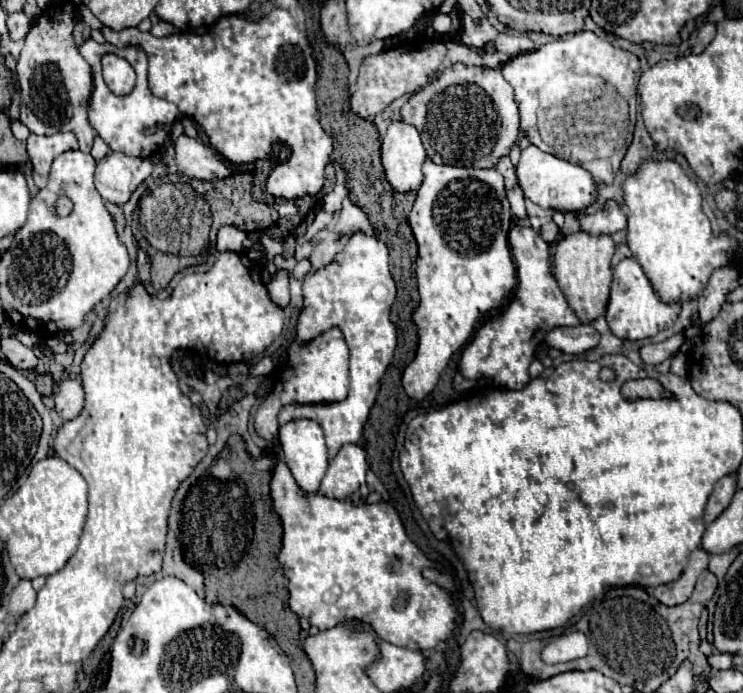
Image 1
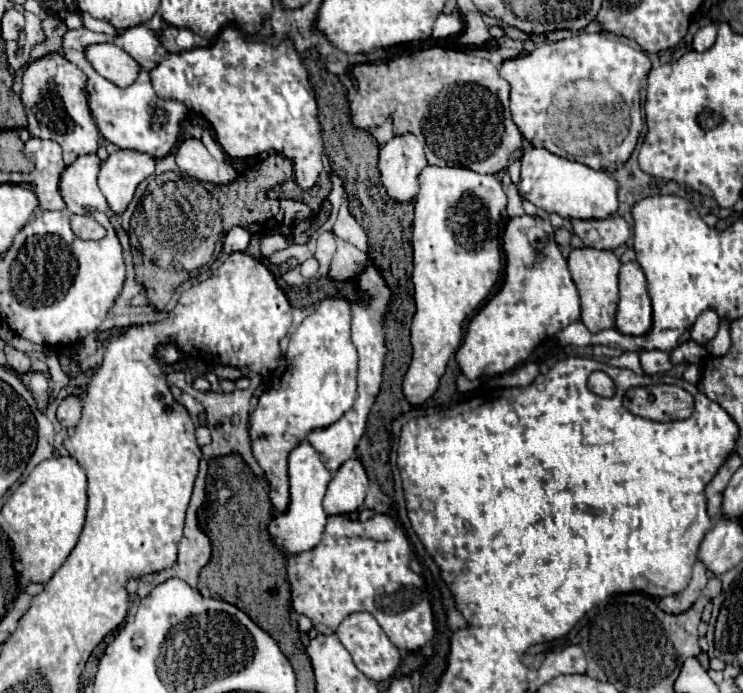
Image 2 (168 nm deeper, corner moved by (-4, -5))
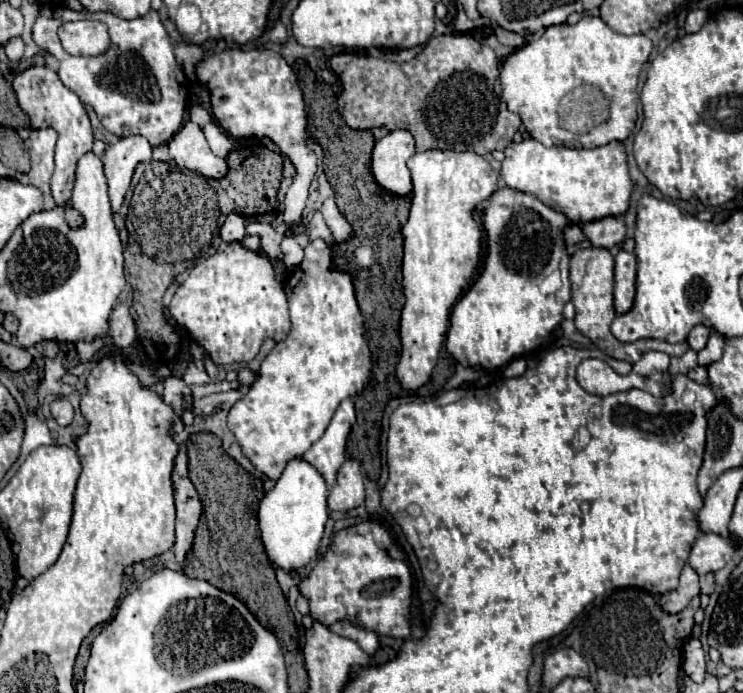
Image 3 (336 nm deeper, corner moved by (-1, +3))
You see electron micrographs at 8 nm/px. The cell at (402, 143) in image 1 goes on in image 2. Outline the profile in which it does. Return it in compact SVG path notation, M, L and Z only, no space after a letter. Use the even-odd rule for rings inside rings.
M414 134L394 136L380 150L380 178L390 198L410 202L418 194L418 174L426 166L424 148Z

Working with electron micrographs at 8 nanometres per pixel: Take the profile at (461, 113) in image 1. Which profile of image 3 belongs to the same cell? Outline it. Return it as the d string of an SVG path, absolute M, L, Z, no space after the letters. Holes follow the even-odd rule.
M445 34L439 38L431 38L411 62L403 64L361 54L337 54L331 58L331 68L343 82L339 112L345 118L347 126L351 126L353 130L371 130L377 126L383 126L387 130L405 128L415 136L417 152L439 148L475 152L479 156L485 156L495 150L505 150L521 126L521 118L507 110L501 96L499 62L495 52L489 46L479 44L471 36Z

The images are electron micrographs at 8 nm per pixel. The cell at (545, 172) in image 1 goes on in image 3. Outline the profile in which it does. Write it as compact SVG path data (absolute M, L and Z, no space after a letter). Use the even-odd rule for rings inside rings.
M529 138L521 144L509 144L509 148L505 148L501 178L509 188L537 196L543 204L549 204L549 208L563 212L571 222L625 214L633 190L627 172L625 148L621 142L593 150L577 150L565 146L547 148L541 142Z

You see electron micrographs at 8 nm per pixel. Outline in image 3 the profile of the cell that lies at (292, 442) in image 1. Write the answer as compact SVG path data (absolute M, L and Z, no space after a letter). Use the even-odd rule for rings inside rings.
M303 458L289 460L273 490L269 490L261 500L257 516L261 540L273 564L281 566L283 570L299 570L309 564L309 560L313 560L317 554L317 546L321 542L323 528L329 518L327 484L319 470Z

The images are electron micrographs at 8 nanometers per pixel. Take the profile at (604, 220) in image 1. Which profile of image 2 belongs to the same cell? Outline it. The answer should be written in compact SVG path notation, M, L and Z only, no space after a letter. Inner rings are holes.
M618 214L604 220L572 220L572 226L584 246L596 250L614 250L630 236L630 226Z

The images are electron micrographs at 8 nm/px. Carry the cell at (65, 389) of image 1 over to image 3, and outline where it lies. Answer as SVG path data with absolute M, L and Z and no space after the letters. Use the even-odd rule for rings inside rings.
M57 398L51 402L51 414L61 426L67 426L73 420L73 406L67 398Z

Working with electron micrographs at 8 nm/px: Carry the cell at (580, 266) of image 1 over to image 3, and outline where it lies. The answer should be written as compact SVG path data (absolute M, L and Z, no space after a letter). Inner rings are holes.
M579 248L571 256L571 302L575 304L575 326L581 334L591 338L591 342L597 344L599 350L603 350L607 356L613 356L617 360L625 360L635 364L643 352L647 350L661 350L669 356L683 356L689 350L687 342L679 344L669 344L663 340L651 340L651 342L633 342L633 344L623 344L619 342L609 326L613 322L615 308L613 308L613 256L605 248Z

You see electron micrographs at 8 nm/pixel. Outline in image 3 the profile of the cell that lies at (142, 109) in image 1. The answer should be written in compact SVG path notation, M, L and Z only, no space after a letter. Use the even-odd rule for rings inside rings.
M43 8L35 26L35 42L51 52L59 62L61 82L73 90L81 102L97 112L103 126L115 136L141 134L151 146L165 144L183 124L185 98L187 98L187 78L173 56L173 44L165 32L155 10L135 20L123 20L109 12L73 12L69 8ZM77 20L99 20L107 24L111 36L111 48L105 56L85 58L71 56L63 50L57 30L65 22Z

